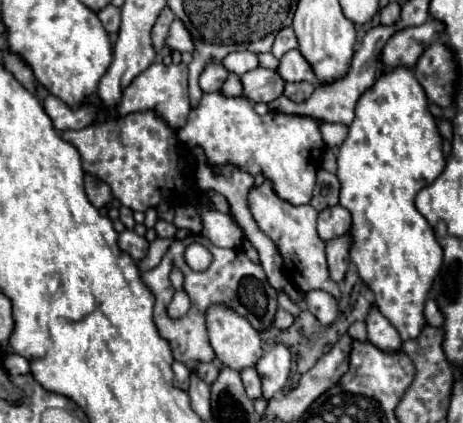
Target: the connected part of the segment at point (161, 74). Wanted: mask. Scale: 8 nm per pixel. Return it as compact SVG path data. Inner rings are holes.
M153 63L147 71L143 71L125 91L123 91L123 99L119 105L119 113L143 113L143 111L153 111L157 113L159 119L163 119L173 131L179 131L189 117L189 97L187 97L187 65L185 63L171 63L171 65L163 65L163 63Z

